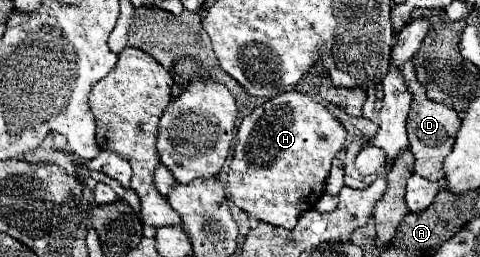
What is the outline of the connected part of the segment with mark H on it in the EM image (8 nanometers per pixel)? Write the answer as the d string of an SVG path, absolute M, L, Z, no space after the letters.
M288 91L276 95L244 117L228 171L228 191L236 207L258 221L292 229L296 219L312 209L324 193L330 163L344 147L346 131L310 95Z

